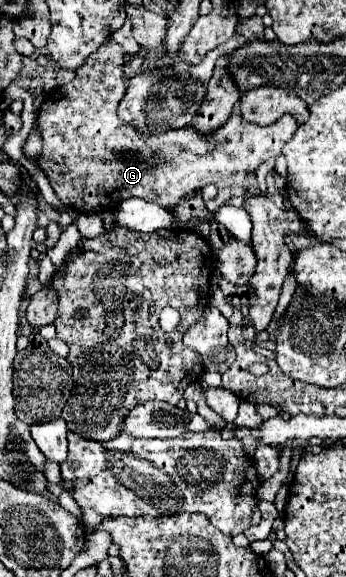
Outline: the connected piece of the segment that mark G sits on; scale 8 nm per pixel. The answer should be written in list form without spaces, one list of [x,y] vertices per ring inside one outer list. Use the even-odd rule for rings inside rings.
[[[109,38],[87,62],[75,70],[75,78],[69,84],[63,84],[49,100],[43,102],[39,112],[39,128],[43,134],[43,152],[39,166],[45,172],[45,176],[51,182],[51,188],[55,190],[57,198],[71,206],[73,210],[79,210],[81,214],[93,212],[97,206],[111,208],[119,204],[123,198],[139,196],[147,202],[155,202],[163,208],[173,208],[183,194],[197,192],[207,184],[217,184],[219,180],[227,178],[231,172],[249,172],[257,170],[257,166],[265,160],[277,158],[281,154],[281,148],[293,138],[295,130],[299,128],[299,122],[291,118],[291,114],[281,116],[275,124],[269,126],[255,126],[247,122],[243,116],[231,116],[223,128],[217,130],[217,134],[211,136],[199,136],[195,130],[169,130],[163,134],[151,134],[143,136],[135,132],[129,124],[121,122],[117,116],[117,106],[121,98],[125,96],[125,76],[123,76],[123,64],[125,54],[121,46]]]

